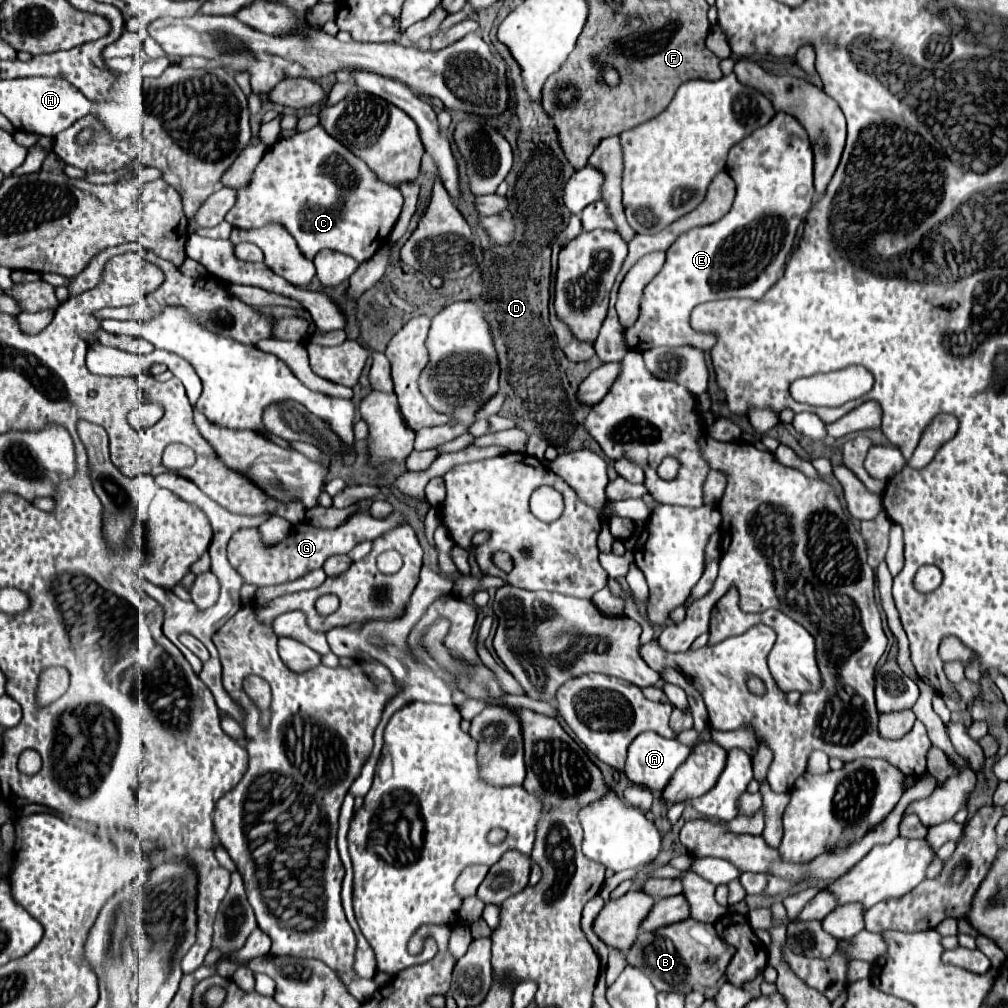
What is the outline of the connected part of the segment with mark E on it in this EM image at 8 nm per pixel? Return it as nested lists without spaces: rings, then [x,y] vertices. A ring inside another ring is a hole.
[[[778,111],[770,123],[756,129],[752,135],[736,143],[728,153],[726,171],[736,181],[736,199],[720,221],[714,225],[694,227],[688,233],[682,233],[666,251],[666,263],[660,273],[644,287],[642,301],[638,307],[636,323],[624,331],[626,345],[632,351],[646,351],[652,347],[682,347],[690,345],[702,351],[708,351],[714,345],[714,337],[708,333],[696,333],[690,327],[690,313],[696,305],[716,299],[730,297],[748,297],[760,299],[782,275],[788,253],[792,251],[796,231],[806,219],[806,213],[814,201],[812,185],[814,153],[806,129],[792,115]]]

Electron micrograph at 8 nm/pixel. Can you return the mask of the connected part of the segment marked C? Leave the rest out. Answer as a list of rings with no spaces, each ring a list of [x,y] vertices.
[[[316,125],[270,145],[254,169],[252,181],[236,189],[236,203],[226,213],[226,221],[238,229],[280,223],[296,239],[306,259],[314,259],[320,249],[332,249],[362,263],[384,245],[400,211],[400,191],[378,181],[364,161],[358,161],[358,157]]]

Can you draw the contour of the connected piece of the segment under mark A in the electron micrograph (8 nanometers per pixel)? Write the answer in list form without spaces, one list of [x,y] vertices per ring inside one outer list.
[[[642,733],[630,743],[624,773],[634,785],[662,791],[688,755],[690,747],[676,739],[664,739],[658,733]]]

